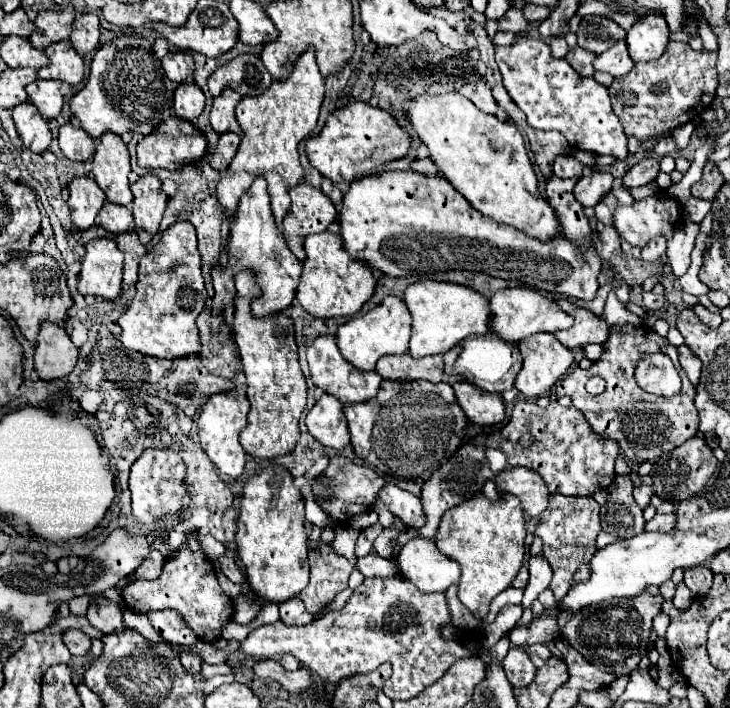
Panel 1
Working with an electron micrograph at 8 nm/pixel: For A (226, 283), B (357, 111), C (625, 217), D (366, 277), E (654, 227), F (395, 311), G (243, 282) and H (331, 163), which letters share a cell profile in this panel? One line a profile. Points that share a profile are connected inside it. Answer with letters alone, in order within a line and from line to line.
A
B H
C E
D
F
G

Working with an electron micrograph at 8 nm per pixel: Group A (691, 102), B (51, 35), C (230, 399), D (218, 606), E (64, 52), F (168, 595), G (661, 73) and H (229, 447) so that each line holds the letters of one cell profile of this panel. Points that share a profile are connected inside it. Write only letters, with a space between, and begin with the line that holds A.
A G
B
C H
D F
E

